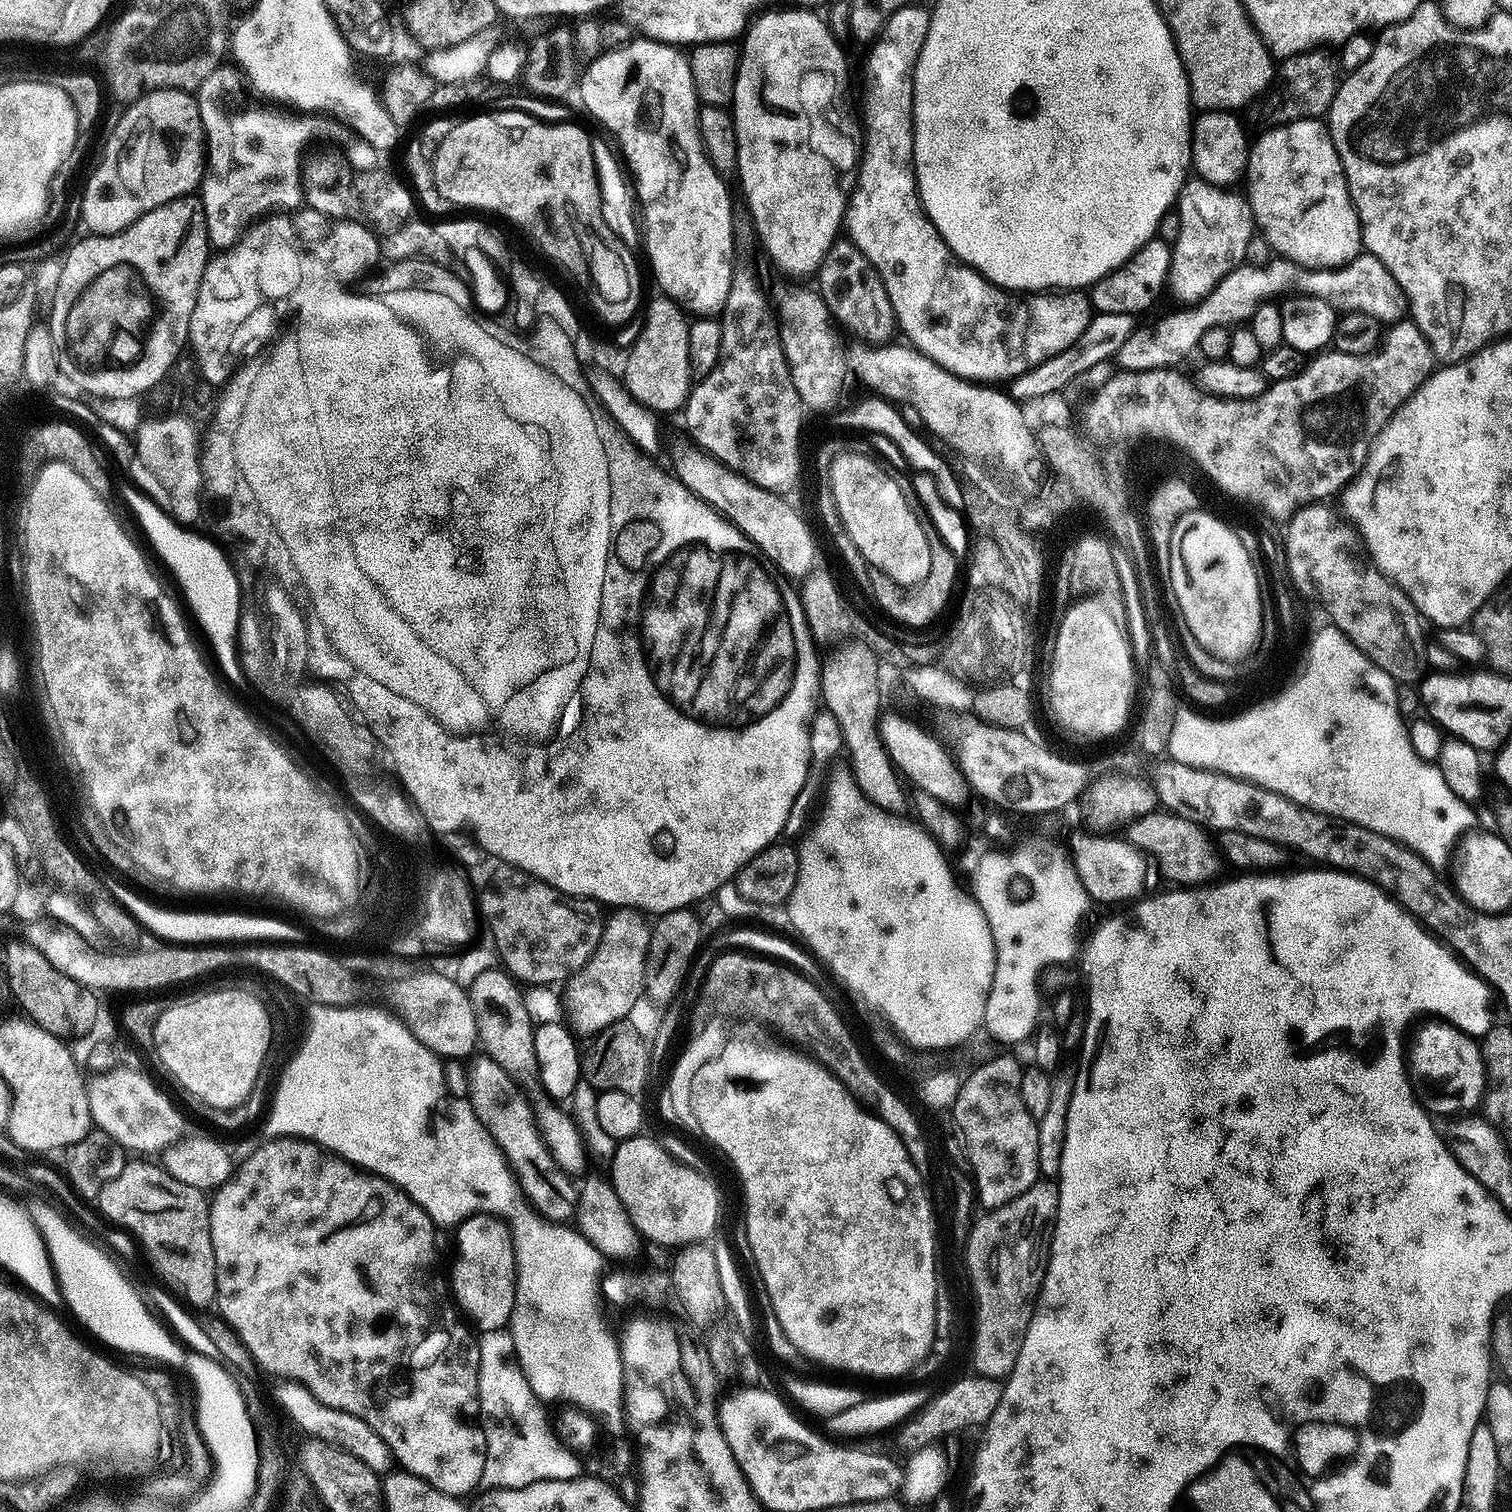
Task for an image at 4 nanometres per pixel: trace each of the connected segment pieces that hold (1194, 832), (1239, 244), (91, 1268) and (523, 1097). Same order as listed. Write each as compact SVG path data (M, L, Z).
M1157 810L1139 816L1127 825L1130 844L1137 852L1145 857L1156 859L1156 868L1172 886L1204 886L1217 879L1216 860L1217 851L1210 843L1205 829L1199 824L1190 822L1186 818L1176 816L1167 810Z
M1189 178L1182 186L1178 197L1178 211L1182 218L1182 234L1178 234L1178 242L1171 245L1172 268L1168 271L1168 284L1176 292L1180 292L1185 303L1192 304L1202 299L1230 270L1239 268L1245 263L1248 247L1252 244L1252 230L1254 232L1254 219L1252 207L1247 195L1240 196L1228 186L1211 184L1199 178Z
M38 1209L34 1212L34 1221L48 1248L56 1280L63 1292L63 1303L72 1307L79 1323L91 1325L101 1345L109 1344L120 1352L133 1352L136 1356L145 1356L148 1359L145 1361L159 1360L161 1365L170 1366L170 1358L176 1358L176 1351L182 1346L170 1342L173 1333L168 1328L160 1331L149 1320L152 1314L146 1314L148 1307L139 1298L134 1285L120 1273L120 1264L100 1244L101 1249L86 1237L79 1236L54 1209Z
M483 1058L470 1068L470 1103L482 1126L494 1138L507 1158L528 1203L549 1223L567 1223L577 1215L580 1194L571 1175L561 1169L544 1141L538 1123L538 1112L532 1109L528 1096L511 1074L498 1062Z

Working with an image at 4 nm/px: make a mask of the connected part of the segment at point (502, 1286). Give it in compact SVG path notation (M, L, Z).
M490 1213L466 1219L456 1234L456 1256L450 1275L450 1290L457 1307L474 1320L480 1332L502 1329L511 1323L516 1305L516 1261L512 1229L507 1221Z

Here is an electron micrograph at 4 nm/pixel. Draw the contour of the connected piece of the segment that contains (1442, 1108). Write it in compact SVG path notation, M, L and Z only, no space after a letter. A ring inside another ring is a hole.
M1443 1022L1421 1023L1415 1032L1416 1041L1413 1044L1411 1041L1408 1060L1420 1103L1436 1118L1455 1117L1471 1113L1468 1112L1471 1108L1479 1109L1488 1087L1488 1072L1484 1068L1484 1055L1480 1053L1479 1043L1452 1024Z

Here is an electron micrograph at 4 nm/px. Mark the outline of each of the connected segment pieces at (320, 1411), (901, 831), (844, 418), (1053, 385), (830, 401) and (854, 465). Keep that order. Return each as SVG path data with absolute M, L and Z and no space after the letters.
M284 1378L279 1383L281 1384L276 1388L276 1400L280 1403L281 1410L304 1431L305 1437L325 1440L354 1454L354 1458L366 1462L366 1466L370 1466L370 1470L374 1470L378 1474L393 1471L392 1452L386 1446L386 1442L382 1442L382 1438L378 1438L378 1434L370 1426L366 1426L366 1422L362 1422L362 1418L354 1418L354 1414L346 1414L342 1410L334 1410L330 1406L326 1406L314 1396L307 1386L300 1384L297 1380Z
M843 768L839 769L842 772L833 779L832 796L829 797L829 807L828 812L825 813L824 824L820 825L820 830L815 832L812 838L799 845L800 874L798 883L786 901L788 920L796 927L797 934L801 936L799 939L806 945L807 951L823 967L825 964L854 995L861 996L869 1004L869 1009L891 1017L891 1020L899 1025L900 1032L904 1033L904 1036L913 1044L952 1044L953 1041L961 1040L964 1036L972 1040L977 1032L981 1031L984 1023L986 1002L990 994L990 986L994 982L994 970L996 969L996 943L984 911L967 891L964 893L960 889L960 884L956 881L956 876L952 873L947 858L944 857L945 849L919 823L911 819L910 821L904 820L908 818L894 812L884 812L878 806L874 806L874 802L870 802L870 798L866 798L866 794L862 794L862 790L856 785L851 769L846 771Z
M875 394L865 395L865 400L860 400L857 404L852 404L840 416L840 424L844 428L857 428L860 432L868 432L872 436L885 436L890 438L890 442L894 442L894 446L898 446L898 450L903 454L905 461L917 472L928 472L934 478L934 482L938 482L938 490L942 494L942 498L946 498L946 502L955 508L961 507L960 494L962 489L961 482L956 481L956 476L952 473L952 468L920 437L921 433L917 429L906 426L906 422L902 422L902 414L899 407L895 403L889 402L887 399L881 398Z
M1105 312L1097 313L1093 315L1091 322L1088 324L1086 330L1082 332L1078 341L1074 342L1074 345L1068 346L1061 354L1056 354L1052 358L1048 358L1046 362L1040 363L1036 367L1032 367L1030 371L1023 372L1021 375L1016 376L1008 384L1009 396L1017 402L1025 402L1024 400L1034 400L1030 402L1036 402L1038 398L1044 398L1054 393L1056 395L1061 393L1068 387L1075 379L1083 374L1086 374L1092 367L1101 366L1108 361L1111 361L1115 354L1122 348L1122 345L1136 330L1135 317L1126 314L1106 314Z
M788 282L788 285L775 290L774 300L772 296L773 305L774 302L776 304L774 316L791 382L807 411L822 412L837 404L848 379L847 364L841 347L837 346L832 336L831 313L819 291L796 284L799 283Z
M847 450L832 459L828 480L833 490L838 518L868 565L876 568L879 575L889 576L894 582L909 588L922 582L922 578L926 578L929 573L929 543L926 542L926 534L918 518L906 506L893 473L883 463L868 456Z

